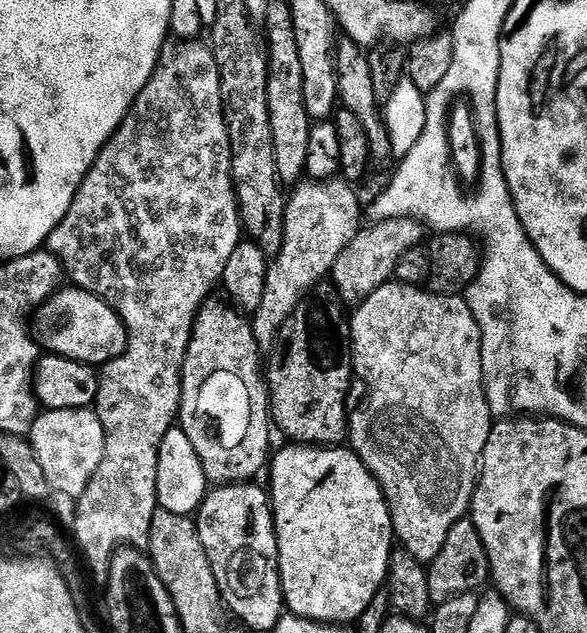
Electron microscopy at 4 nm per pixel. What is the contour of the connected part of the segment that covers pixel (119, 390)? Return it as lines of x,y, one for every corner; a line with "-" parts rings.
176,39
165,44
152,72
152,77
146,87
136,97
136,102
124,116
124,122
116,129
116,133
104,144
104,149
97,155
96,162
84,176
84,182
78,187
74,195
74,203
70,203
70,211
54,227
46,242
47,252
54,254
60,260
61,266
81,285
81,290
91,291
108,304
122,319
128,328
128,348
124,350
123,357
116,357
113,361
104,362
99,370
98,395
94,412
104,428
104,454
102,463
98,463
98,471
86,487
86,491
75,502
76,505
76,541
83,560
88,560
89,570
95,573
108,573
112,561
112,554
117,548
127,543
129,546
143,546
148,539
150,523
154,519
158,504
156,484
158,483
158,453
162,439
173,426
177,424
180,416
180,400
182,399
182,371
188,344
192,338
192,327
196,323
196,314
209,300
208,292
217,288
218,282
223,278
224,268
234,255
234,251
242,244
242,226
240,224
240,208
236,205
236,188
232,185
232,163
230,154
232,148
228,142
228,128
224,122
224,103
220,100
220,72
211,48
203,45
200,39

